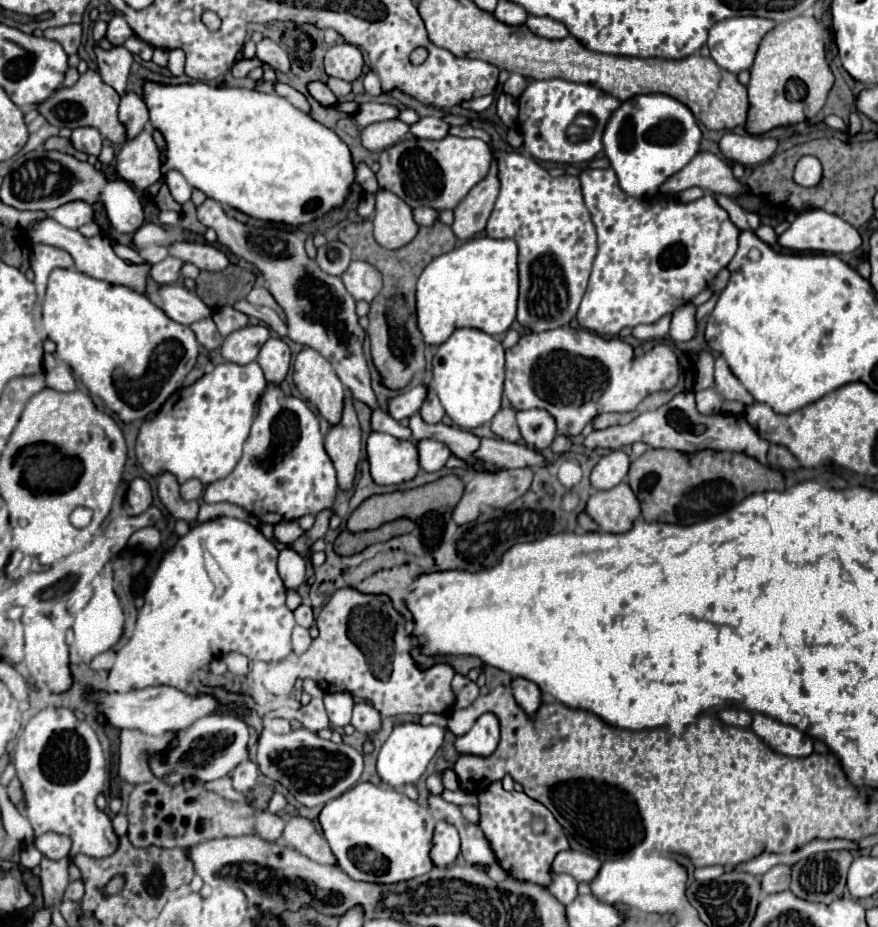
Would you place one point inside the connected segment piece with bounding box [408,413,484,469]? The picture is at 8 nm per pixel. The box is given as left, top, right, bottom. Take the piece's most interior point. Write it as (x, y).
(462, 443)

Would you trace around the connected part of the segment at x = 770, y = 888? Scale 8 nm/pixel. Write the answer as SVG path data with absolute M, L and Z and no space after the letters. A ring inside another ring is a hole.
M776 865L766 875L762 875L762 891L764 893L786 891L788 881L790 881L790 865Z

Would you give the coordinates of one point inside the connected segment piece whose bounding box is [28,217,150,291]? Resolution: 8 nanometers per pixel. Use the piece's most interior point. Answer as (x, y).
(95, 257)

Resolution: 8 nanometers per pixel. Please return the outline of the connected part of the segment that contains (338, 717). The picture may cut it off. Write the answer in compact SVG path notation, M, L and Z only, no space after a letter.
M330 693L330 695L324 695L324 707L332 725L346 727L352 719L354 699L350 693Z

